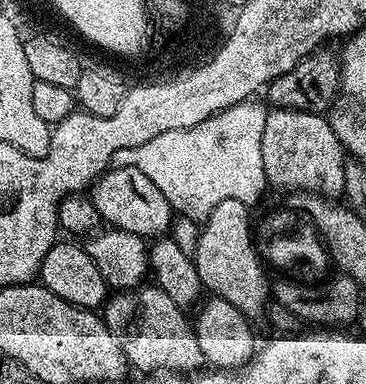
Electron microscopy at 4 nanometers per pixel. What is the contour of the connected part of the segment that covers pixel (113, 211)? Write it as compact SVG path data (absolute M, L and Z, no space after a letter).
M117 166L104 171L90 187L94 208L98 208L101 219L109 227L134 232L145 240L155 239L169 233L168 225L174 219L172 206L162 192L147 176L133 166Z

